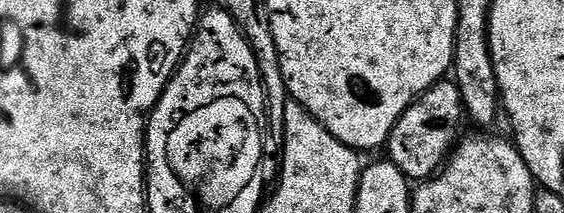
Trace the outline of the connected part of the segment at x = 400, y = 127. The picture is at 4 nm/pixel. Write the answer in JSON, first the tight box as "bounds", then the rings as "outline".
{"bounds":[385,81,465,181],"outline":[[[440,81],[414,99],[397,120],[385,144],[386,158],[401,169],[408,180],[426,181],[447,162],[460,138],[462,123],[465,123],[465,112],[459,86],[453,81]]]}

